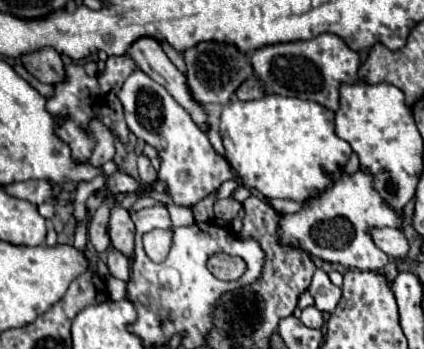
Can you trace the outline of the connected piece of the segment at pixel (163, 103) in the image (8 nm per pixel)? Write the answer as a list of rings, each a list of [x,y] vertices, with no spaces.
[[[140,67],[126,77],[124,85],[120,87],[118,99],[124,107],[128,129],[138,139],[158,149],[162,159],[158,177],[168,183],[170,197],[176,205],[194,205],[216,191],[224,181],[234,177],[228,161],[224,161],[224,157],[214,151],[206,133],[192,121],[192,117],[172,99],[172,95],[160,83],[152,81],[152,77],[148,77],[146,73],[140,73]]]

